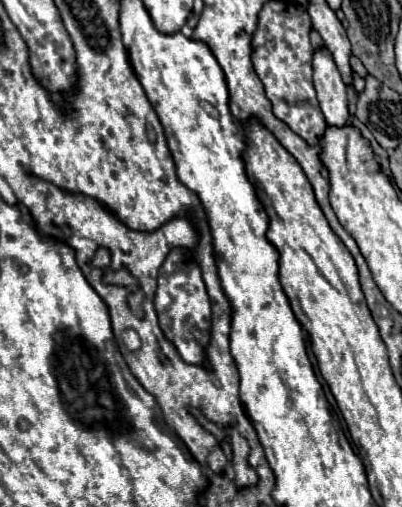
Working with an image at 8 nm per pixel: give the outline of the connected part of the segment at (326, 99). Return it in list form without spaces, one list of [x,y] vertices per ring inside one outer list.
[[[327,49],[315,51],[313,81],[315,81],[315,91],[325,121],[331,127],[345,127],[349,121],[347,87],[343,79],[339,79],[339,71],[331,55],[327,55]]]

